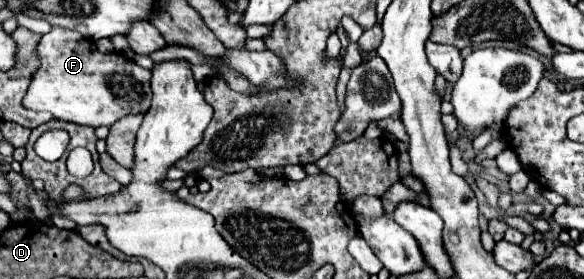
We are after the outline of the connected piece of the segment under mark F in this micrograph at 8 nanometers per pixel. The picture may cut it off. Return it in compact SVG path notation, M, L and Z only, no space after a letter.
M52 28L36 46L40 68L32 74L22 106L34 112L50 112L54 118L86 124L112 126L126 114L146 112L152 102L150 70L140 68L120 52L102 54L92 40L64 28Z

